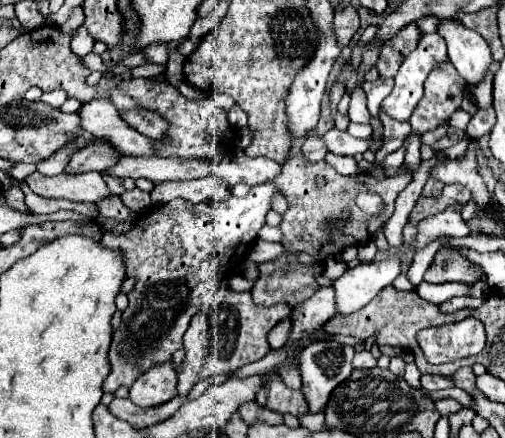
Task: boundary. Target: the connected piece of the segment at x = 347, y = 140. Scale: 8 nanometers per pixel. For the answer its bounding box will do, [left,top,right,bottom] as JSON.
[323,129,369,155]

